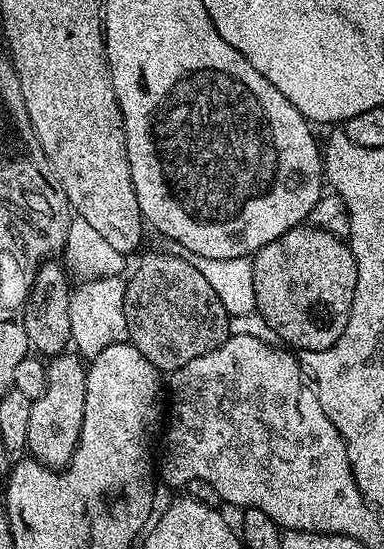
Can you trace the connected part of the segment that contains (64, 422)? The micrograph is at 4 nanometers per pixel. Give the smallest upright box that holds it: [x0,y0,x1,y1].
[26,351,87,471]

